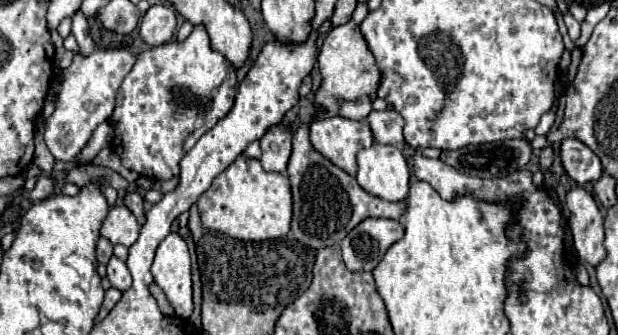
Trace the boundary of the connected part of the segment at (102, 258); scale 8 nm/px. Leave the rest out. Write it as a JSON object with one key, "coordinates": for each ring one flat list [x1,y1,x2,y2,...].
{"coordinates":[[100,237,100,241,98,241,98,247,96,247,96,263,100,265,106,265,108,261,110,261,110,257,112,257,112,243,108,241,108,239,104,239,104,237]]}

